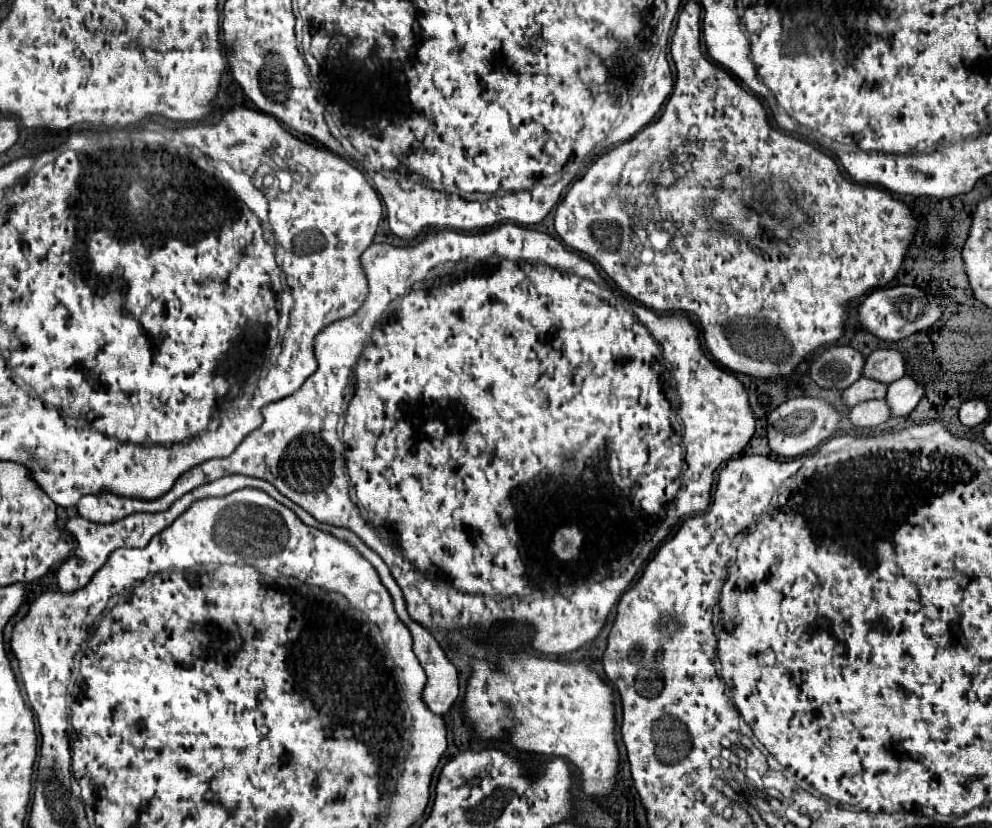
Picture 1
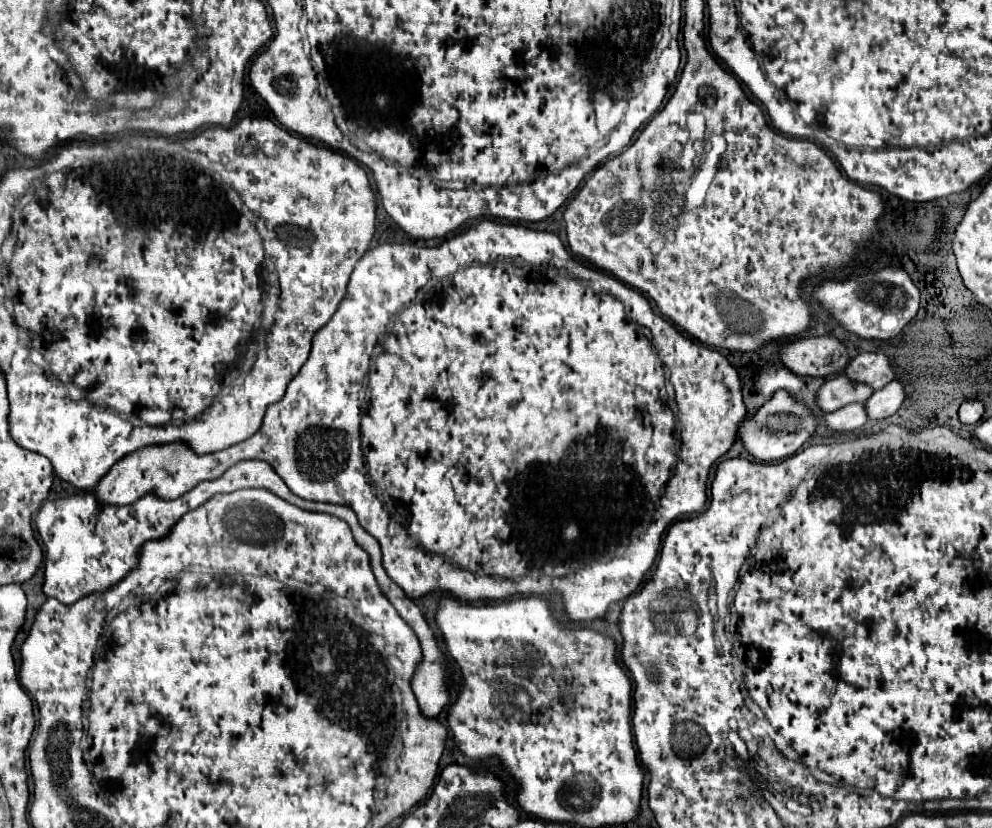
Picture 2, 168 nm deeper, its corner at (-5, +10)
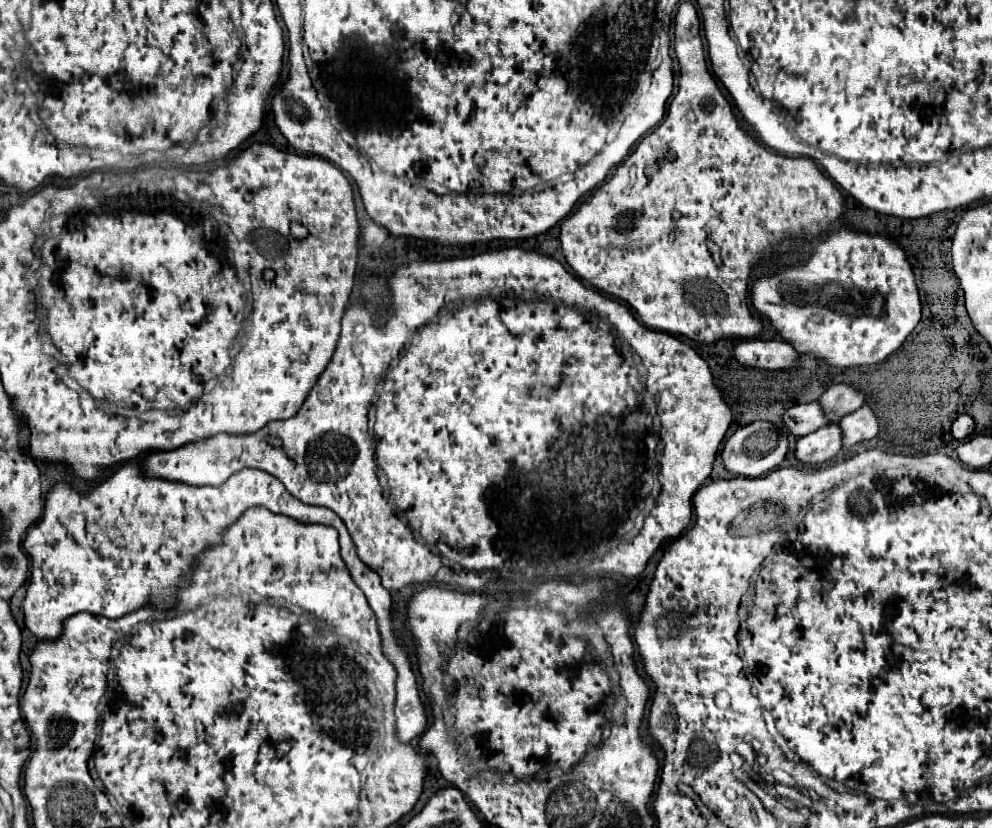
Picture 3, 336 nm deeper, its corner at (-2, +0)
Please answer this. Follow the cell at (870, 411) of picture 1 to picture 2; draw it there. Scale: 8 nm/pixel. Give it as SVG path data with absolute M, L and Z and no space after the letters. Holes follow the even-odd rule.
M852 403L852 405L846 405L846 407L834 411L834 413L824 415L826 429L836 431L836 433L856 431L864 423L866 423L866 409L862 403Z

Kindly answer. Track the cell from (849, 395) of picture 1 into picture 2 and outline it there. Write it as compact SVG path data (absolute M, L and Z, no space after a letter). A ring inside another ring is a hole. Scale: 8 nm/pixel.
M834 375L816 391L816 407L822 413L832 413L850 403L864 403L872 395L868 385L854 383L844 375Z

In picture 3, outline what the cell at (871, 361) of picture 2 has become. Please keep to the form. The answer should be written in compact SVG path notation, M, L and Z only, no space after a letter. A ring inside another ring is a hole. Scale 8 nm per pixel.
M835 383L821 395L821 405L831 413L833 421L839 421L843 415L859 409L865 401L867 393L847 383Z

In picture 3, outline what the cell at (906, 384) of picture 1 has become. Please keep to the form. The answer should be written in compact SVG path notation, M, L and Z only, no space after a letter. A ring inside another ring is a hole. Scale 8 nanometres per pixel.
M863 405L857 411L845 415L843 421L839 421L839 425L843 429L843 439L845 439L843 445L845 447L859 443L859 441L873 439L879 433L879 419L871 405Z

